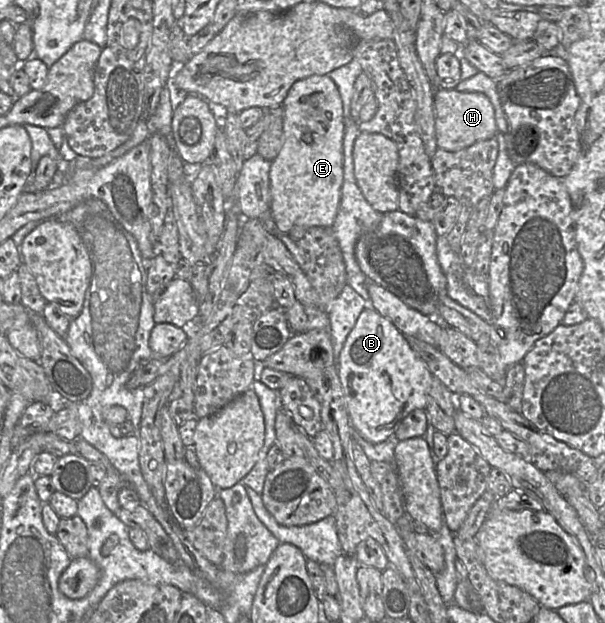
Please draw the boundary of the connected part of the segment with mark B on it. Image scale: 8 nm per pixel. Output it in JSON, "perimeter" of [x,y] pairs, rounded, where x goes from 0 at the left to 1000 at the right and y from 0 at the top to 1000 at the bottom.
{"perimeter":[[[615,491],[593,506],[564,560],[559,602],[567,623],[574,661],[585,689],[608,709],[630,711],[648,701],[681,660],[701,657],[717,605],[702,583],[676,555],[671,541]]]}

